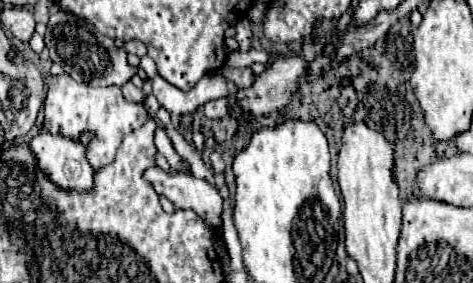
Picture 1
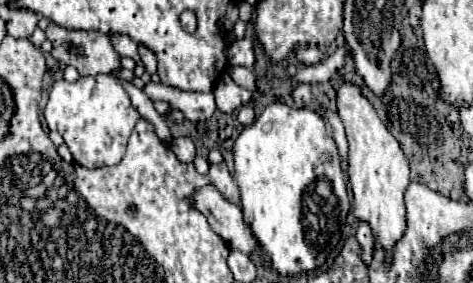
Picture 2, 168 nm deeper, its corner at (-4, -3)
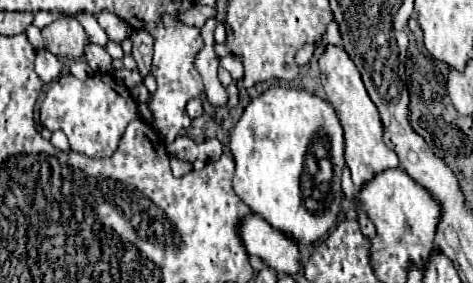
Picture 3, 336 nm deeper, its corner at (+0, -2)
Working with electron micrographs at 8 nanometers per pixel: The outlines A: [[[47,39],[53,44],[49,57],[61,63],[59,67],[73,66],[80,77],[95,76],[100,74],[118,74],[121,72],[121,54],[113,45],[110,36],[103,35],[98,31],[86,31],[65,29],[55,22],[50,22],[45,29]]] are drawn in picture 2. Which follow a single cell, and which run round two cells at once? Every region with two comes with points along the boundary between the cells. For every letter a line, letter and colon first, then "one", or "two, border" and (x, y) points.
A: one

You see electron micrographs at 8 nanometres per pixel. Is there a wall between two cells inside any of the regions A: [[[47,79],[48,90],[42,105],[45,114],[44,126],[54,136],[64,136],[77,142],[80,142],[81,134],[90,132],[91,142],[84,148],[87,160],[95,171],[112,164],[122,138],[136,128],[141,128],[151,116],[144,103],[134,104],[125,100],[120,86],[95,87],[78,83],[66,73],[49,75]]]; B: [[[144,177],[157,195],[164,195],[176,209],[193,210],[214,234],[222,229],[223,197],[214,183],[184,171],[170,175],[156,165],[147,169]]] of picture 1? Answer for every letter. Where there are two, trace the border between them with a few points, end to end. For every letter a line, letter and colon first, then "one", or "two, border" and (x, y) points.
A: one
B: one

